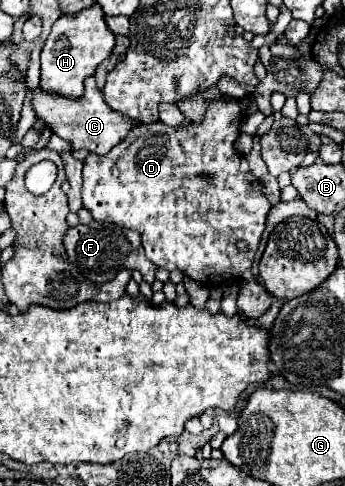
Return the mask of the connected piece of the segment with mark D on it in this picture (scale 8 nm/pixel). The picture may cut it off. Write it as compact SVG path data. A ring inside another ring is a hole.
M230 98L228 102L210 102L206 118L200 124L188 122L182 128L164 128L162 122L136 124L132 134L122 142L126 148L120 156L118 146L114 146L104 156L88 154L84 160L84 208L90 210L92 218L98 222L138 230L142 234L146 258L158 268L168 272L180 270L204 286L222 286L230 280L242 278L252 268L272 204L264 196L260 182L250 172L246 158L234 148L240 124L242 108L236 98ZM236 240L246 240L250 250L242 254L236 248Z

